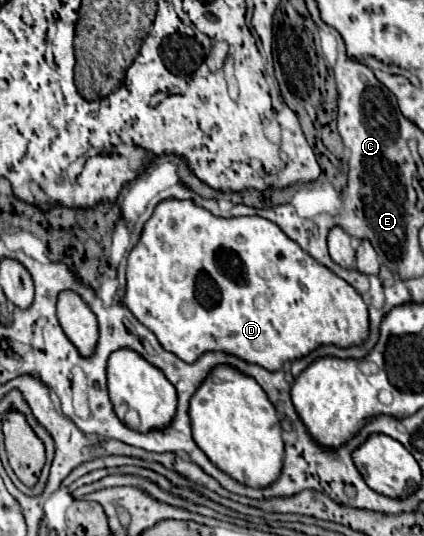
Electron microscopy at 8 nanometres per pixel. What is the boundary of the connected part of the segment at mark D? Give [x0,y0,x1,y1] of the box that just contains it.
[124,201,370,371]

